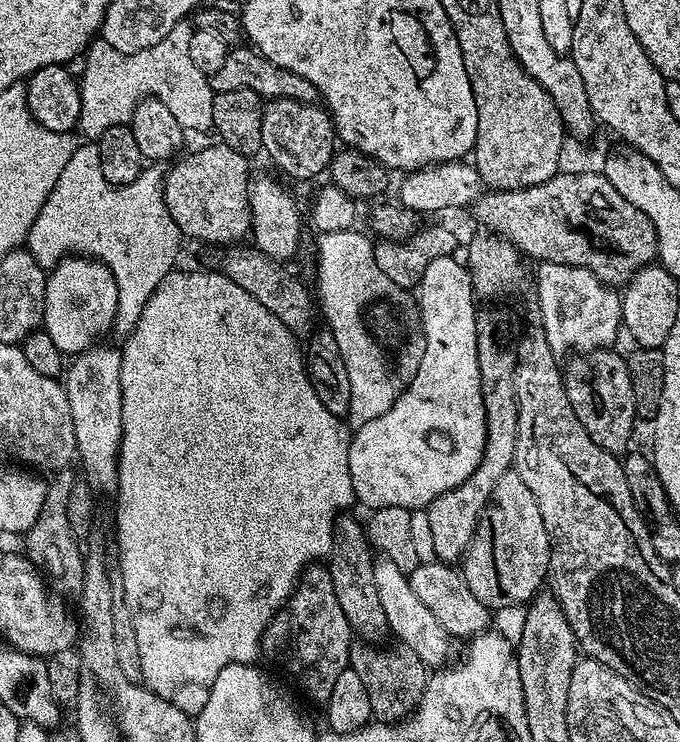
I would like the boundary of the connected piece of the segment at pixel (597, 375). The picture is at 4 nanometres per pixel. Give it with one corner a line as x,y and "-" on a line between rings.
593,348
575,358
577,360
569,368
563,369
564,389
570,398
570,406
574,406
578,422
586,426
586,434
590,434
602,450
611,456
623,457
629,451
628,443
638,423
627,359
612,348

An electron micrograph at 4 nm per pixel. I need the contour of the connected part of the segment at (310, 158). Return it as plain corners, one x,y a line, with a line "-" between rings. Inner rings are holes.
281,96
269,99
263,107
261,146
269,158
296,180
312,180
323,172
325,175
338,151
331,115
319,103
307,104

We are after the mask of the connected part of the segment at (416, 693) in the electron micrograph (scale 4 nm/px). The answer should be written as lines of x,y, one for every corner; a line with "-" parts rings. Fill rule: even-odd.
358,642
352,647
349,667
355,670
369,695
373,717
379,723
399,723
415,712
428,686
429,671
417,655
405,648
382,650
380,646

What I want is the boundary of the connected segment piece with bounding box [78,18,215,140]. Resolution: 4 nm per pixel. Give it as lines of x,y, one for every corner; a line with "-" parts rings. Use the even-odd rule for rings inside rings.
188,18
180,20
157,45
134,54
123,54
102,38
93,39
85,51
86,62
80,73
82,114
78,130
85,139
99,140
111,126
128,124
133,110
147,98
164,103
186,132
213,129
215,92
209,77
191,61
190,40
196,28
190,21

